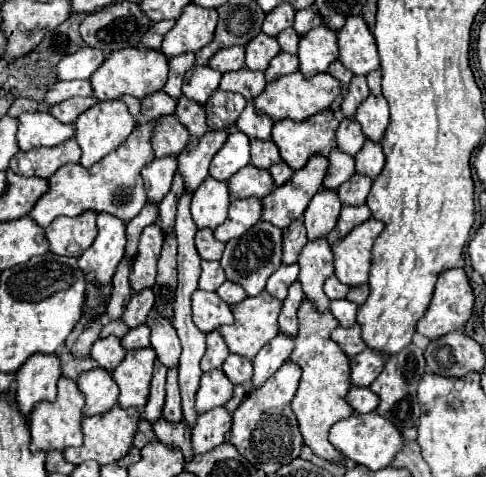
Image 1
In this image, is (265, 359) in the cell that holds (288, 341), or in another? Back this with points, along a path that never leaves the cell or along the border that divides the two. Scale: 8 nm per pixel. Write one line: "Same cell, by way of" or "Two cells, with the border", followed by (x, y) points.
Same cell, by way of (276, 351)

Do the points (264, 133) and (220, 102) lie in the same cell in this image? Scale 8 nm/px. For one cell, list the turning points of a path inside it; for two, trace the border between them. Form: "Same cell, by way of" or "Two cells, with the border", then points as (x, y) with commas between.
Two cells, with the border (234, 128), (236, 120), (240, 117), (240, 114), (244, 111), (244, 108), (247, 106), (248, 102)

